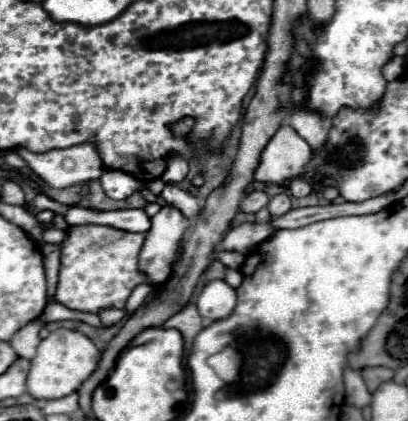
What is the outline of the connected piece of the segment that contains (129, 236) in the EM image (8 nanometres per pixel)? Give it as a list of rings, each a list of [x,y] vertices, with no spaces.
[[[102,225],[68,227],[68,241],[60,257],[60,277],[54,301],[76,311],[98,313],[106,307],[124,309],[132,289],[146,283],[138,271],[138,253],[144,245],[144,233],[128,233]]]

